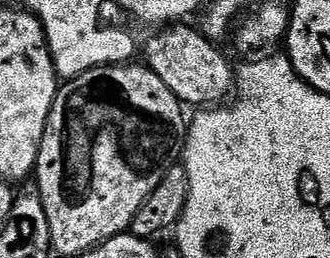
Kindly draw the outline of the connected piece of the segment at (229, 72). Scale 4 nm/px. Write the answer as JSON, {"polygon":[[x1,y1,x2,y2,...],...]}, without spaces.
{"polygon":[[175,23,164,28,160,32,163,34,148,47,145,64,159,76,165,87,169,87,169,91,173,91,173,95,179,97,184,106,218,106,232,96,237,85,236,70,233,65,231,69,214,40,208,39,198,28,190,29,187,25,190,24]]}

